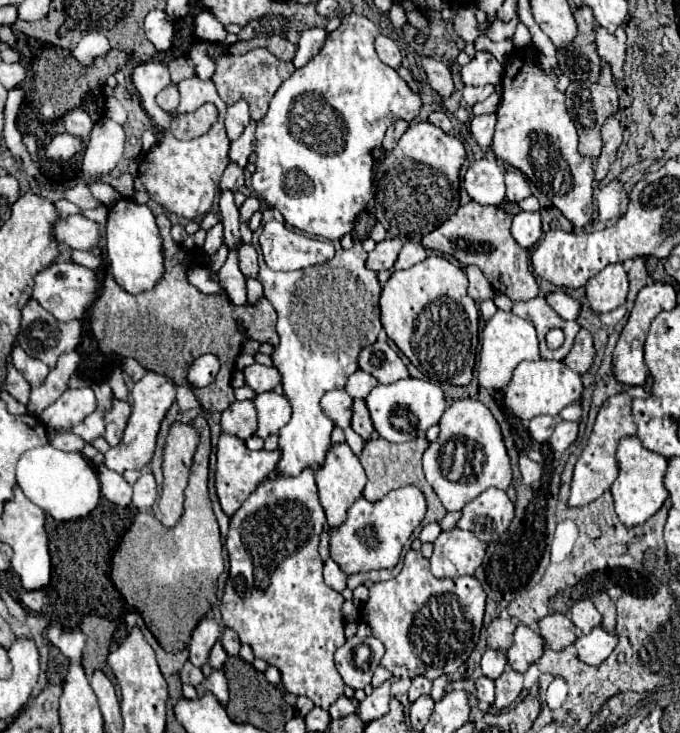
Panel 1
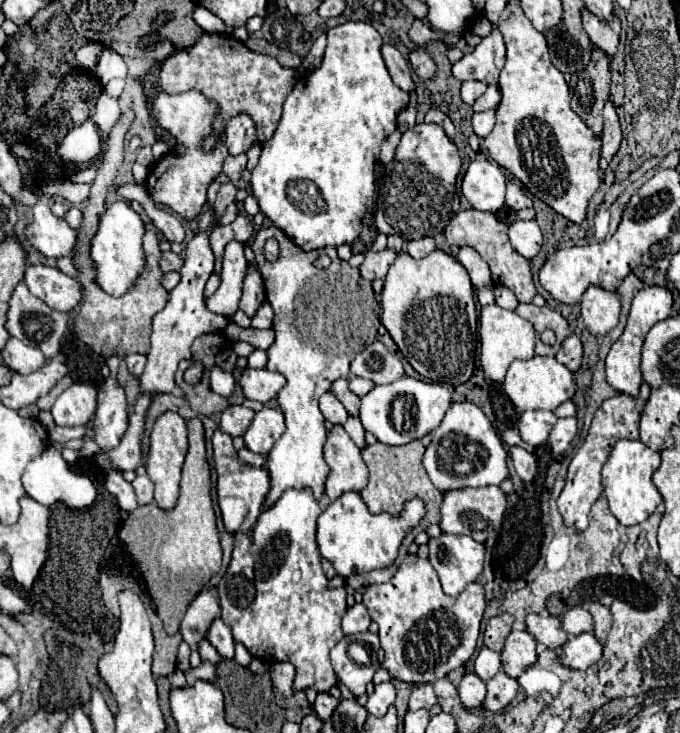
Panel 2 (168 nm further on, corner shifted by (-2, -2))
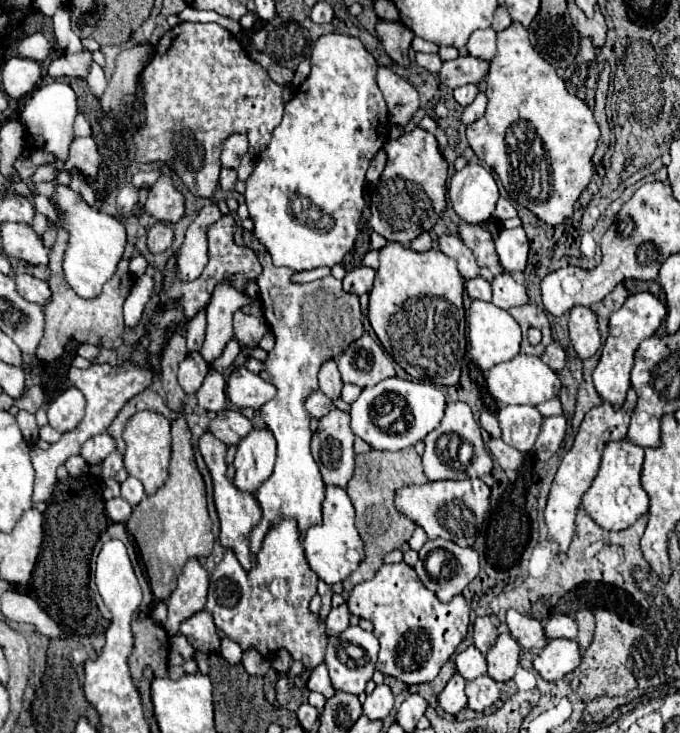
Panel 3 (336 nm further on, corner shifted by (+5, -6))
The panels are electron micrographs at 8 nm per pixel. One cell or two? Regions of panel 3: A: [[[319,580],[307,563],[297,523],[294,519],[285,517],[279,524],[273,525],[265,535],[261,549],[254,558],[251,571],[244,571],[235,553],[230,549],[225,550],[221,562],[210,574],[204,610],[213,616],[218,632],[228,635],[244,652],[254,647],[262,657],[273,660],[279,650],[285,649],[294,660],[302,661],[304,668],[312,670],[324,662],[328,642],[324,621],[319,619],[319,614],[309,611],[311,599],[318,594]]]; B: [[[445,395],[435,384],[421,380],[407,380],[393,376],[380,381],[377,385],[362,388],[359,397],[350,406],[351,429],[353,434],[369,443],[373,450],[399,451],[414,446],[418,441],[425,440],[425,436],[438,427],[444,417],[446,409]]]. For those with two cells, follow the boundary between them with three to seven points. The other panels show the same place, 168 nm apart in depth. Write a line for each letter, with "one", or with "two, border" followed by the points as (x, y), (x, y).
A: one
B: one

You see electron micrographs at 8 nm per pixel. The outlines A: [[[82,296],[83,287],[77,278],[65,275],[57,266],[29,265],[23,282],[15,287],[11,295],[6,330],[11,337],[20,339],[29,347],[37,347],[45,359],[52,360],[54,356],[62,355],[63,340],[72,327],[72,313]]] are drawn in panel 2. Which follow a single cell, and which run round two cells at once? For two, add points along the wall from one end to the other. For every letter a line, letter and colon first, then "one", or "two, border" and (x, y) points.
A: two, border (23, 282), (33, 294), (41, 298), (51, 308), (71, 315)

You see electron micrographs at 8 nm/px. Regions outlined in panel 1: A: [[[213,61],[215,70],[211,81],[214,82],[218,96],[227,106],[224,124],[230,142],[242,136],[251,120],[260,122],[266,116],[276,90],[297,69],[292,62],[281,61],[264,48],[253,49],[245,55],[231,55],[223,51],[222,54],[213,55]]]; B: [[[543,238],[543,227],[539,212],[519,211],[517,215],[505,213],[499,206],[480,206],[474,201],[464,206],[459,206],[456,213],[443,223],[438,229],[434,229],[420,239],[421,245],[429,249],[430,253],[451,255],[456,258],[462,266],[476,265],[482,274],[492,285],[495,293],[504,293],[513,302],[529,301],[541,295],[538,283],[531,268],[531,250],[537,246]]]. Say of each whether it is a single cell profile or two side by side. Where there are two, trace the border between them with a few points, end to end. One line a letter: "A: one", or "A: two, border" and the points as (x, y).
A: two, border (227, 106), (239, 99), (243, 99), (248, 105), (251, 119)
B: two, border (513, 216), (510, 223), (511, 236), (524, 248), (530, 250)

